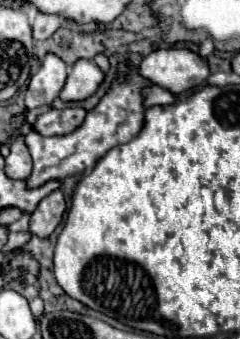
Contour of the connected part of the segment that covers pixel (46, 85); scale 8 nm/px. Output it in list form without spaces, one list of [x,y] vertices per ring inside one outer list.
[[[49,53],[41,63],[39,71],[29,81],[25,93],[25,107],[35,109],[41,105],[49,105],[63,89],[65,79],[67,79],[67,63],[59,55]]]

